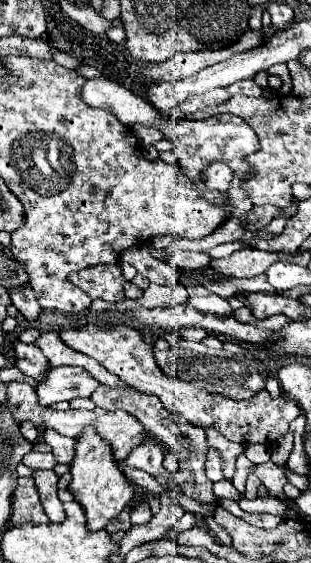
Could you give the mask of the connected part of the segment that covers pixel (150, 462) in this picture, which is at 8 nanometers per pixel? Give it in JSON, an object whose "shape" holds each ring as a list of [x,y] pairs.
{"shape":[[[148,440],[140,448],[130,452],[130,456],[126,460],[126,466],[144,470],[154,478],[164,478],[166,470],[162,468],[162,458],[164,458],[164,448],[158,442]]]}

